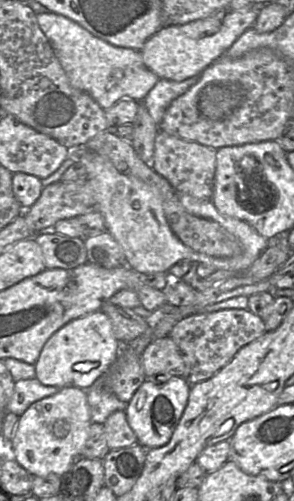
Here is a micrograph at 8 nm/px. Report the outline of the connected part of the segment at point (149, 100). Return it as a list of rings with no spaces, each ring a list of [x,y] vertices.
[[[193,76],[181,82],[160,79],[142,101],[154,122],[159,125],[164,113],[174,99],[193,86],[199,76]]]

